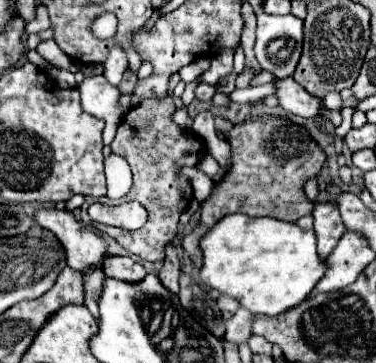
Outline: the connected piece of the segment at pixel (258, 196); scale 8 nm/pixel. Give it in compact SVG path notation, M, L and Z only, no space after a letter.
M249 117L229 131L227 141L231 145L231 169L227 171L223 181L213 187L211 195L201 203L199 229L193 229L181 241L195 267L201 267L203 263L199 239L203 239L209 227L213 227L221 217L229 213L277 217L281 221L297 221L303 215L311 215L313 203L305 199L303 183L319 175L327 159L327 153L311 139L307 129L295 125L287 117Z

